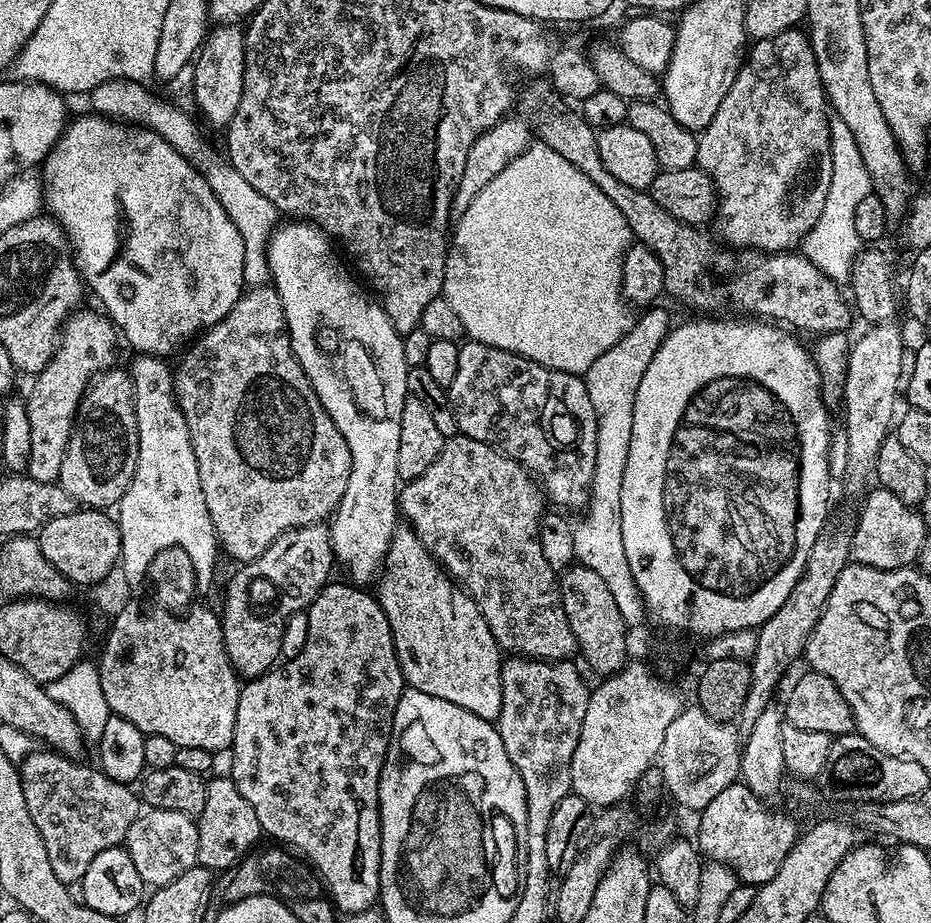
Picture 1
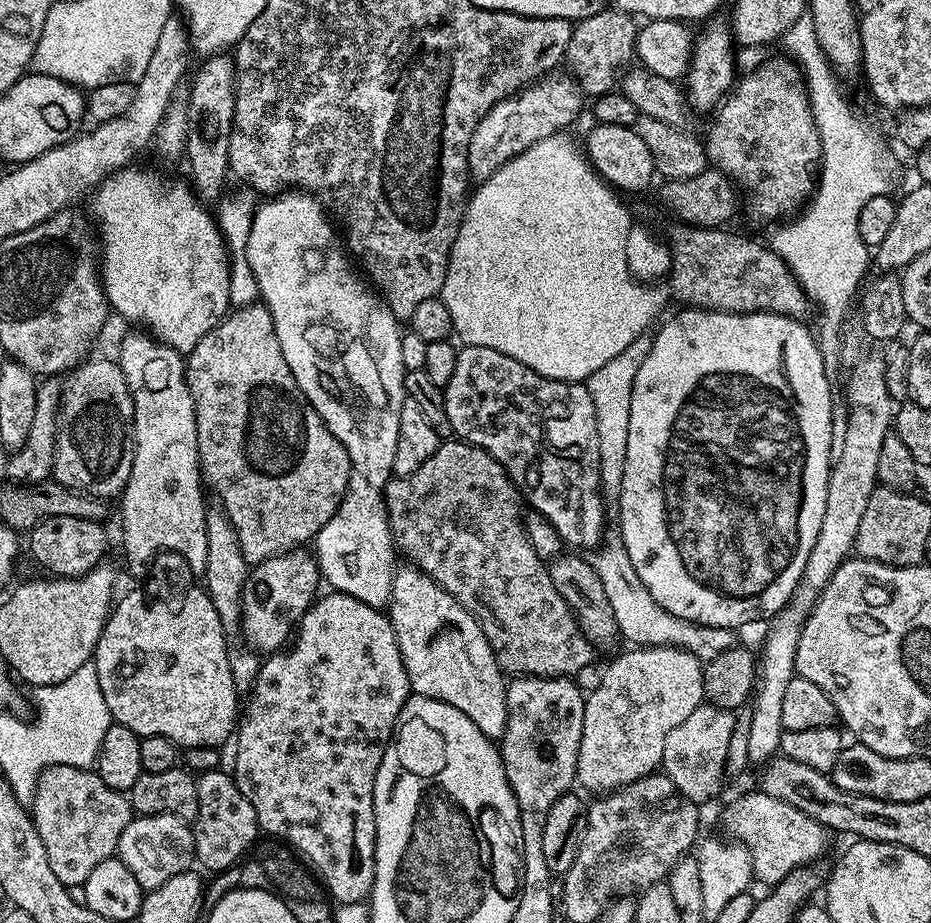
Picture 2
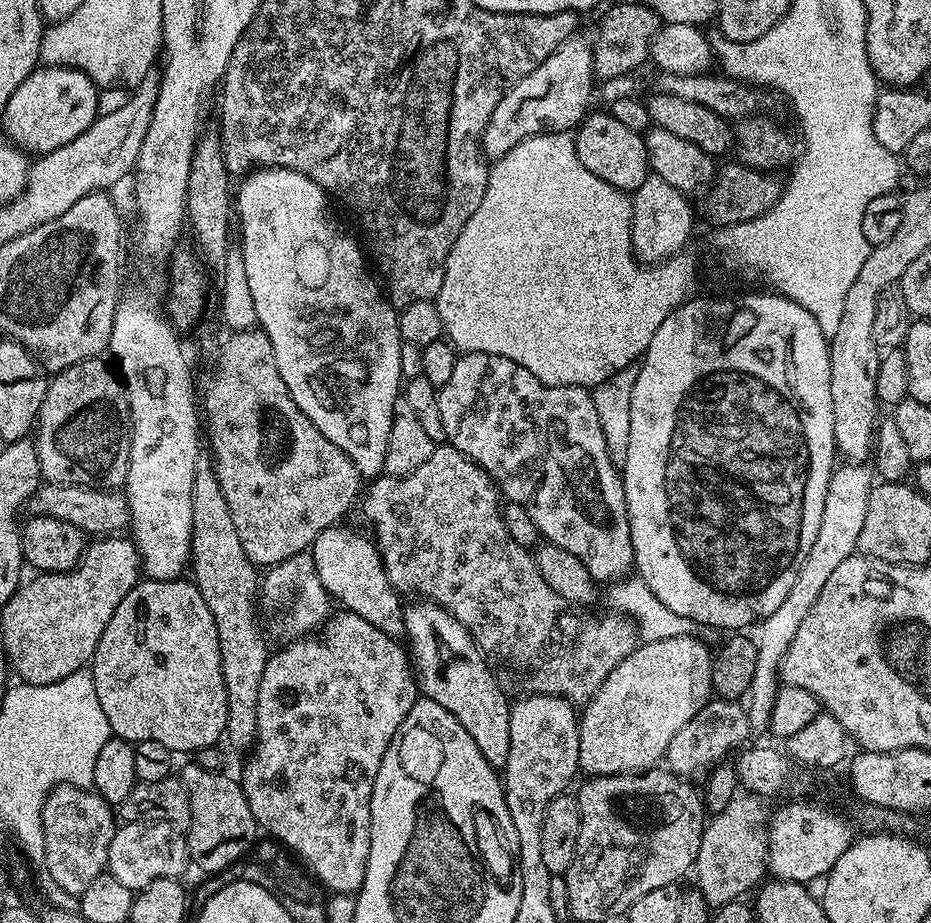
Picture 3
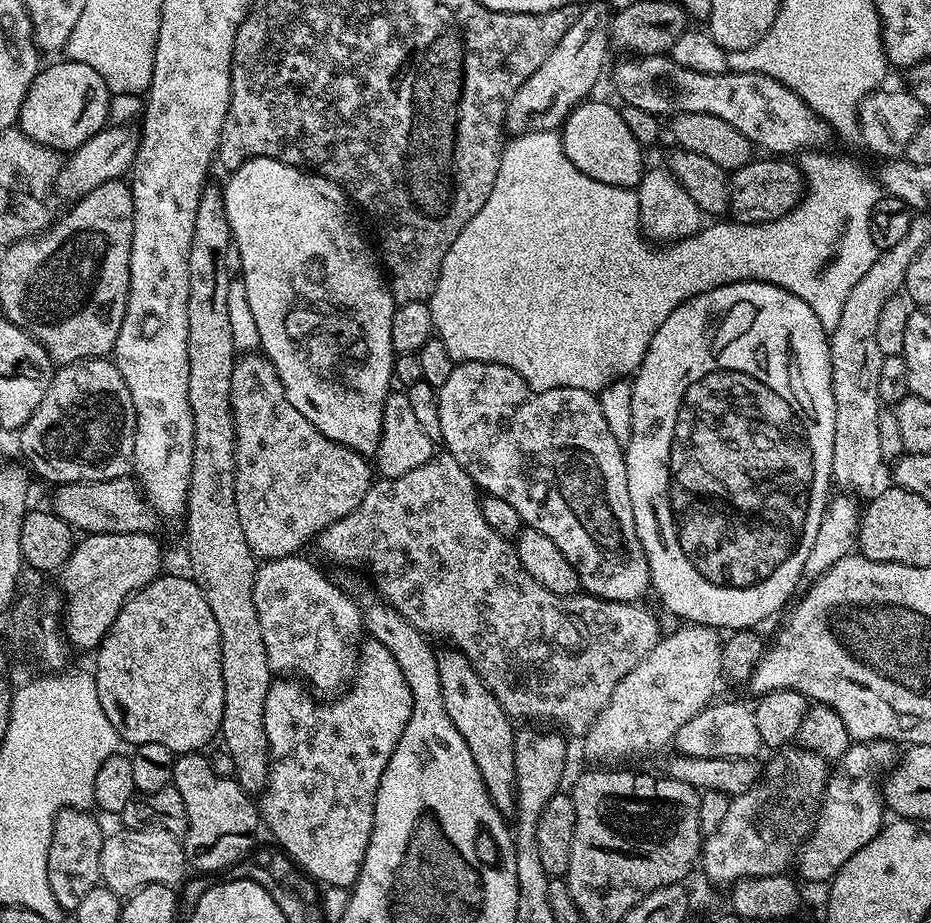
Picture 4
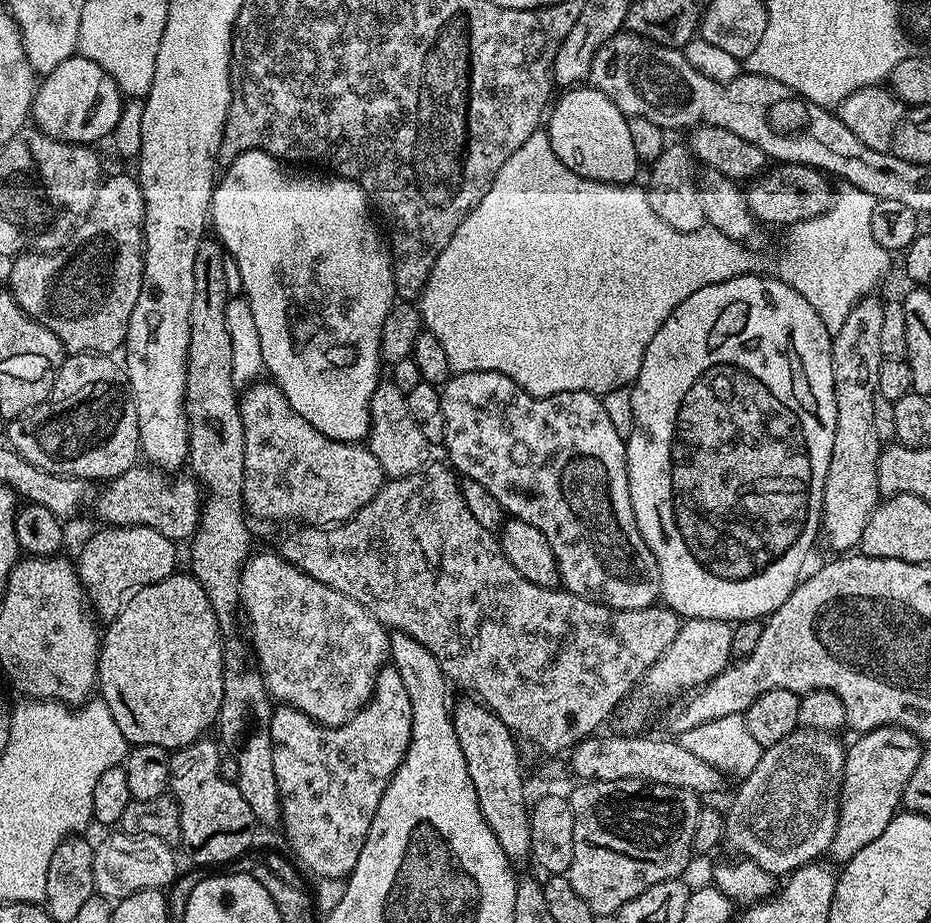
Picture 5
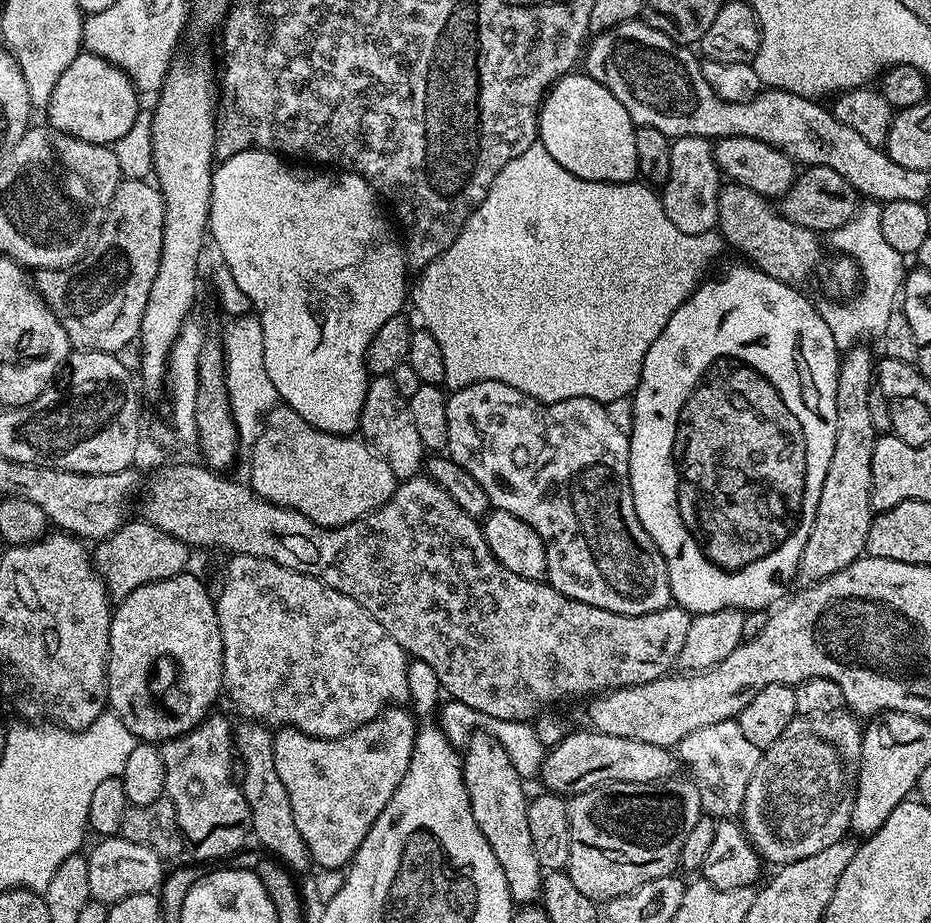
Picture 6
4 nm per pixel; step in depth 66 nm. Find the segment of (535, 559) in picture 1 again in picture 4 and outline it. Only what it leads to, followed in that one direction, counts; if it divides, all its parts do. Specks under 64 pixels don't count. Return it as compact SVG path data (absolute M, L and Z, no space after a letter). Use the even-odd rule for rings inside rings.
M434 454L422 466L418 466L418 470L410 470L410 474L402 474L402 478L383 478L373 479L370 490L366 490L366 498L362 498L362 502L350 514L346 514L346 518L342 518L338 522L334 522L325 532L321 532L318 537L318 545L320 544L320 552L328 560L333 560L336 564L361 564L362 567L368 568L368 572L372 575L372 580L376 583L376 588L380 591L379 599L383 603L388 604L394 610L398 610L398 614L402 614L406 618L406 622L410 622L413 627L423 632L425 637L433 638L432 636L441 636L444 640L449 640L451 647L455 651L460 652L472 664L472 669L484 679L484 684L490 690L490 694L494 694L494 698L498 698L498 702L502 706L502 710L506 710L506 714L512 717L516 722L540 722L536 720L553 720L555 727L561 733L567 734L569 737L583 737L584 733L590 730L592 723L598 718L598 714L610 702L610 694L614 694L614 686L618 686L618 682L622 682L622 678L626 678L626 674L630 674L630 670L634 670L634 666L638 666L638 662L642 662L642 658L646 658L646 654L650 654L650 650L654 650L656 643L662 638L660 632L660 624L656 621L654 613L650 612L642 602L618 602L617 600L600 600L597 596L589 596L587 594L577 594L574 596L559 596L558 594L550 594L550 590L546 590L542 586L538 586L538 582L534 582L534 578L530 578L530 574L522 566L522 562L518 562L518 554L515 547L509 541L503 540L498 534L494 534L494 530L490 528L486 518L482 518L482 510L480 509L480 496L476 483L470 478L470 474L466 474L466 470L462 470L462 466L458 466L458 462L454 462L454 458L447 454Z

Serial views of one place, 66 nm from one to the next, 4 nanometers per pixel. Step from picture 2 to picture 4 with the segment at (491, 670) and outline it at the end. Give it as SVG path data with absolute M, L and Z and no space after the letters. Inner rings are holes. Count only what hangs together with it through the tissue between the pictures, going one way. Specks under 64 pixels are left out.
M447 651L440 657L437 655L434 660L444 709L446 714L450 714L450 722L454 722L458 734L466 738L466 746L470 746L470 754L474 754L474 762L482 774L482 782L486 782L486 790L494 806L499 812L511 813L516 807L514 746L517 729L514 721L506 714L506 710L502 710L498 698L490 694L484 679L472 669L472 664L460 652Z

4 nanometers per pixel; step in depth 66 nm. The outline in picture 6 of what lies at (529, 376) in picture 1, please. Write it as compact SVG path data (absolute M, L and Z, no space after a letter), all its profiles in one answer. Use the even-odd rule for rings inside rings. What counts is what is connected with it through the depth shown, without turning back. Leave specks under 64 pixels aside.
M474 382L465 388L457 388L448 396L446 406L446 423L450 426L448 435L447 455L451 456L462 470L466 470L486 490L488 503L493 509L509 512L522 522L526 522L542 538L546 546L546 580L554 590L558 590L564 596L574 598L578 602L586 602L590 606L598 606L602 610L610 610L614 614L626 614L627 616L641 616L657 612L669 607L673 603L672 591L670 590L670 578L666 570L664 555L654 546L650 534L638 522L638 510L634 510L634 494L630 486L630 450L628 449L629 433L618 430L610 419L607 407L590 398L568 398L562 402L543 404L541 400L530 398L522 394L522 390L514 390L514 386L506 386L506 382Z

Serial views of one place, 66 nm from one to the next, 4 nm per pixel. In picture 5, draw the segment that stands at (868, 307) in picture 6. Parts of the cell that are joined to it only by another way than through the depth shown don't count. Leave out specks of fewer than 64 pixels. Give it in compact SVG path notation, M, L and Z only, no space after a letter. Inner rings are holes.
M847 186L835 193L830 210L818 218L803 220L791 225L788 232L788 256L780 260L778 278L788 284L814 310L826 326L826 330L835 333L842 330L842 322L850 314L855 304L861 303L864 296L891 266L893 257L878 242L874 242L874 233L870 230L870 218L874 218L876 199L866 190Z

